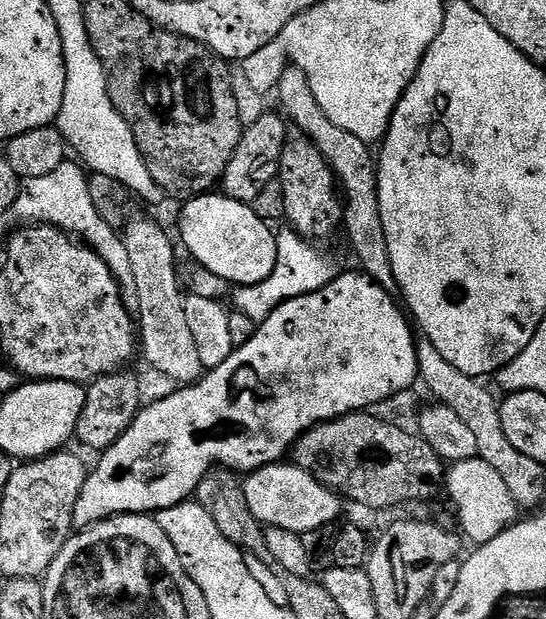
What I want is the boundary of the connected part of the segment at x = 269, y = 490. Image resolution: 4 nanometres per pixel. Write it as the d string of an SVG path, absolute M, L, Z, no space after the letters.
M292 462L269 464L248 473L243 480L247 505L265 528L291 530L298 534L325 528L341 512L342 497L323 486L307 470Z

